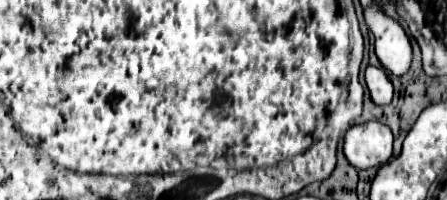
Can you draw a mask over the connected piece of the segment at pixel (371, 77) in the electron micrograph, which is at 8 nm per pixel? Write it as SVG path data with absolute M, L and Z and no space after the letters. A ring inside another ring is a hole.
M366 67L366 85L370 89L370 97L376 105L388 105L392 101L392 83L388 73L380 67Z

